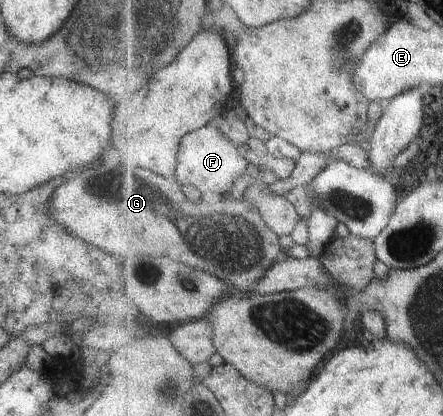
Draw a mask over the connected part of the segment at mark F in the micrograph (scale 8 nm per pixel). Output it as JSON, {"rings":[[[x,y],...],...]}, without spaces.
{"rings":[[[218,123],[186,134],[186,142],[182,142],[178,164],[182,164],[182,166],[178,166],[178,180],[184,186],[186,184],[196,186],[200,194],[206,192],[215,194],[223,191],[231,193],[236,178],[249,169],[249,164],[242,156],[240,148],[218,128]]]}

